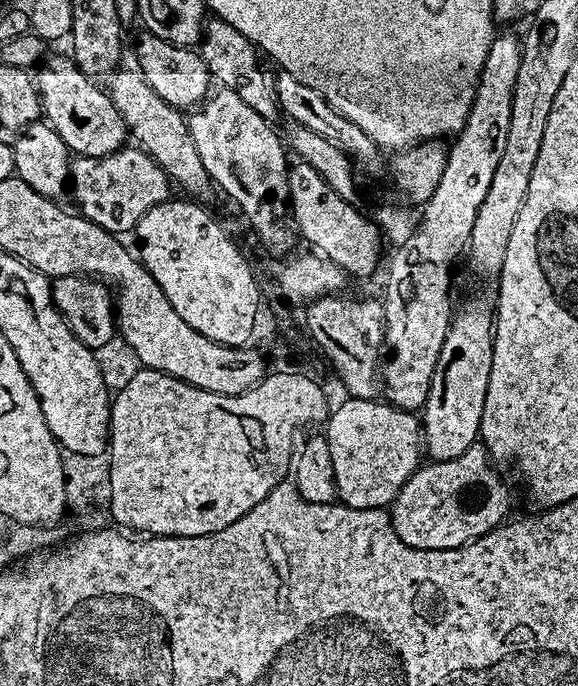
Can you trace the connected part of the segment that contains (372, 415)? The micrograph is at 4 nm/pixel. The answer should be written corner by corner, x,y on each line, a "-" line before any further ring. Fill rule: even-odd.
349,396
344,400
329,413
324,426
324,437
330,446
331,466
336,478
337,499
352,509
387,507
398,490
421,467
421,421
413,413
394,408
382,400

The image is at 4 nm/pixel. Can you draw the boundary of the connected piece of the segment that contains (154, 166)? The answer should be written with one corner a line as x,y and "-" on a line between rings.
125,146
109,156
76,156
70,164
70,193
72,192
76,199
79,214
115,234
131,233
151,208
169,199
168,187
168,175
160,169
158,162
154,162
154,158
139,146

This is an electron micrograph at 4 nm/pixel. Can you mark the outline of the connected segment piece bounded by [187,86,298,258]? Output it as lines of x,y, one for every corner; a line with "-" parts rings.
221,86
187,117
187,122
198,158
202,158
206,174
212,176
213,185
219,191
221,188
244,211
245,218
260,235
261,246
270,255
287,257
291,253
288,251
298,244
297,233
272,220
272,203
288,191
290,159
285,141
280,141
270,121
246,106
234,90

